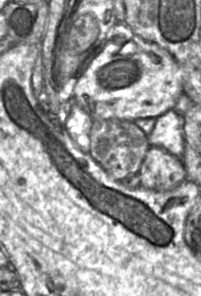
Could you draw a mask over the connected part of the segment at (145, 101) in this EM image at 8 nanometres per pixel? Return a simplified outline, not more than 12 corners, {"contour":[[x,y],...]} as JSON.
{"contour":[[116,23],[78,76],[93,120],[158,118],[183,91],[157,44]]}

